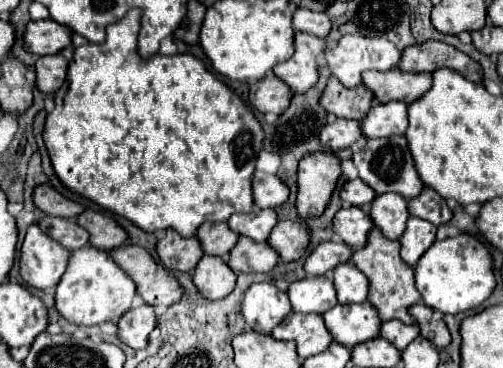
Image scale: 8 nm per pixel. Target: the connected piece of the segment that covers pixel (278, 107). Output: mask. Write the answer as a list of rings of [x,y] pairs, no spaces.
[[[272,72],[254,82],[248,94],[250,106],[262,114],[282,114],[288,108],[290,98],[292,92],[288,90],[288,86],[284,86],[284,82],[280,82]]]

